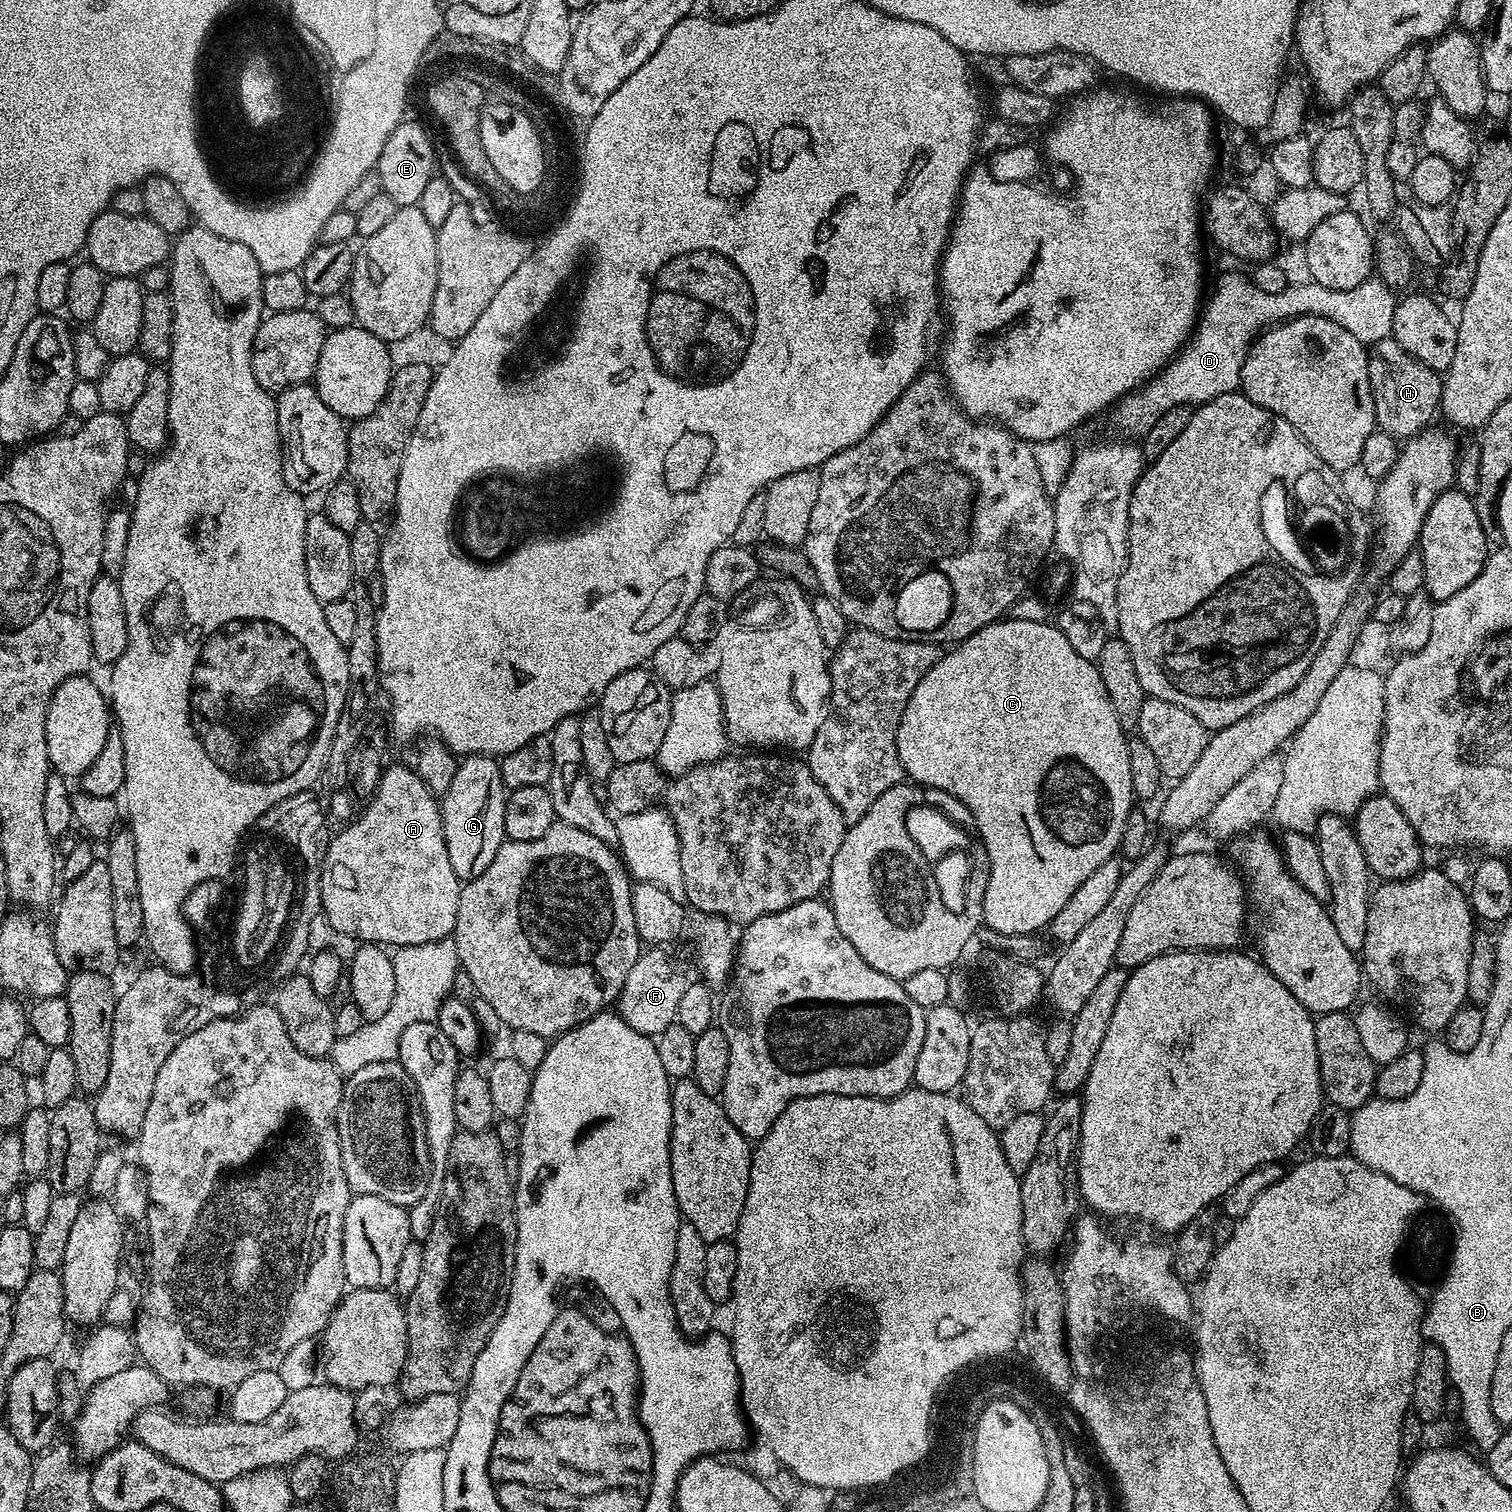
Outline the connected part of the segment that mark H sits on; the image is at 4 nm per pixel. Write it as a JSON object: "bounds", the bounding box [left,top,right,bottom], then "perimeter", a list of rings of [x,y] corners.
{"bounds":[1368,338,1444,442],"perimeter":[[[1391,338],[1378,341],[1368,348],[1368,373],[1379,431],[1403,442],[1433,423],[1432,415],[1437,415],[1444,389],[1441,373],[1430,370],[1430,366],[1406,354],[1406,350],[1402,350],[1402,346],[1398,346],[1398,342]]]}

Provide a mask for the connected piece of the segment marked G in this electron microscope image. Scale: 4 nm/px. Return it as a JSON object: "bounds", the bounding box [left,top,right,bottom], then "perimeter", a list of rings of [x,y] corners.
{"bounds":[439,756,506,882],"perimeter":[[[495,756],[463,757],[457,763],[457,772],[439,805],[446,850],[450,866],[454,866],[454,874],[461,882],[478,878],[478,874],[482,874],[482,870],[494,862],[494,854],[498,854],[506,839],[506,789],[499,759]]]}

